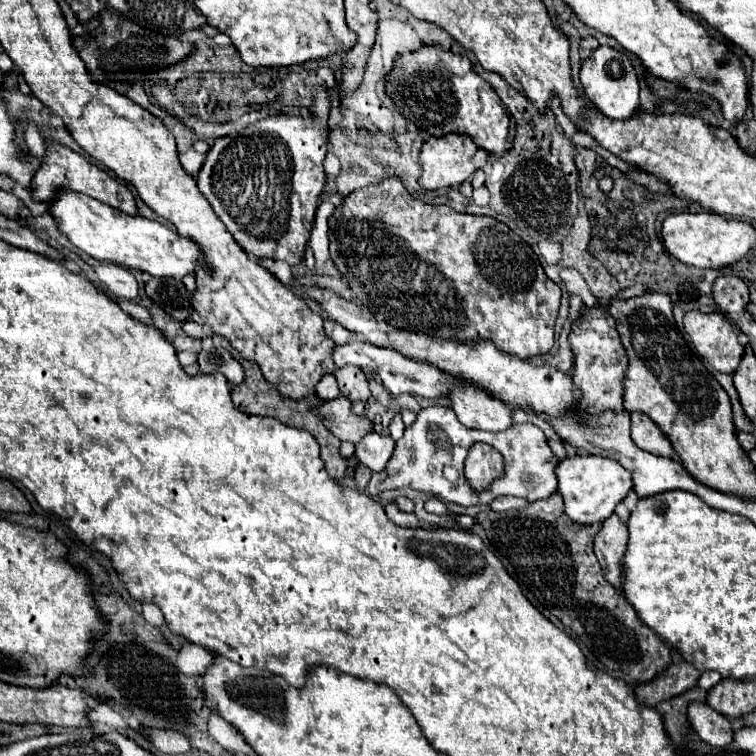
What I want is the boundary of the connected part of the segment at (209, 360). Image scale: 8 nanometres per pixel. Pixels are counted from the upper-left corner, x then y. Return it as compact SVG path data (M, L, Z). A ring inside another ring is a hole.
M210 338L202 340L202 350L198 354L198 366L204 374L210 374L210 372L224 374L230 384L240 384L244 380L244 370L240 362L234 360L226 348L214 346Z

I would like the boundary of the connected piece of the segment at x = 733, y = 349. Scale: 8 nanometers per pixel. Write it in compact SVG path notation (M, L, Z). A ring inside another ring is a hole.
M690 310L684 316L684 328L702 358L706 358L716 370L734 374L742 360L744 346L738 340L734 324L724 314Z

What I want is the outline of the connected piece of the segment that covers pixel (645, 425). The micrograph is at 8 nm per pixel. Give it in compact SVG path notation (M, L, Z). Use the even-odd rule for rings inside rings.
M632 412L632 440L638 448L646 452L666 458L676 458L676 452L670 446L666 434L662 434L662 430L642 412Z

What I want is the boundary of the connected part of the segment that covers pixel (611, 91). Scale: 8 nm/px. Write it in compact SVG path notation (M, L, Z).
M598 46L590 54L590 58L582 62L580 82L584 88L590 86L590 100L608 118L626 120L638 110L638 76L624 50L616 50L612 46Z

